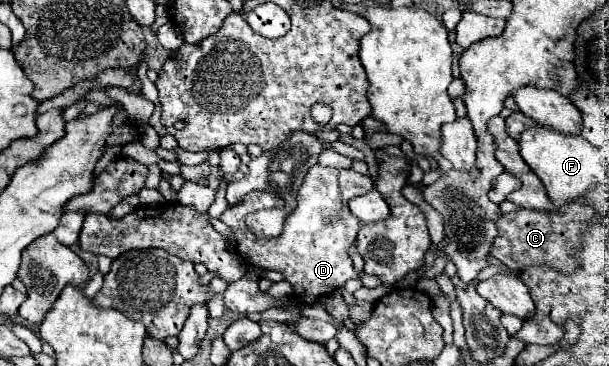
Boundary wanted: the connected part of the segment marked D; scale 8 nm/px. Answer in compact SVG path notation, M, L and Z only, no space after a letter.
M315 165L313 169L309 169L309 173L303 179L301 189L297 191L297 209L295 213L285 221L285 229L281 233L281 237L255 237L247 225L245 225L245 215L251 211L259 211L259 209L273 209L273 207L283 207L283 199L275 193L255 190L253 193L247 193L243 197L243 201L235 203L233 207L229 207L223 215L221 221L225 225L229 225L237 237L237 255L243 257L245 263L265 269L265 271L279 271L283 275L283 279L287 283L291 283L293 287L293 295L291 299L303 305L313 305L315 301L319 301L321 297L331 295L335 289L343 287L349 279L357 279L359 273L353 267L351 257L347 255L347 249L355 243L355 237L359 233L361 221L357 217L353 217L353 213L349 211L349 201L357 195L365 195L373 189L373 181L367 175L355 173L353 169L331 169L331 167L321 167Z

